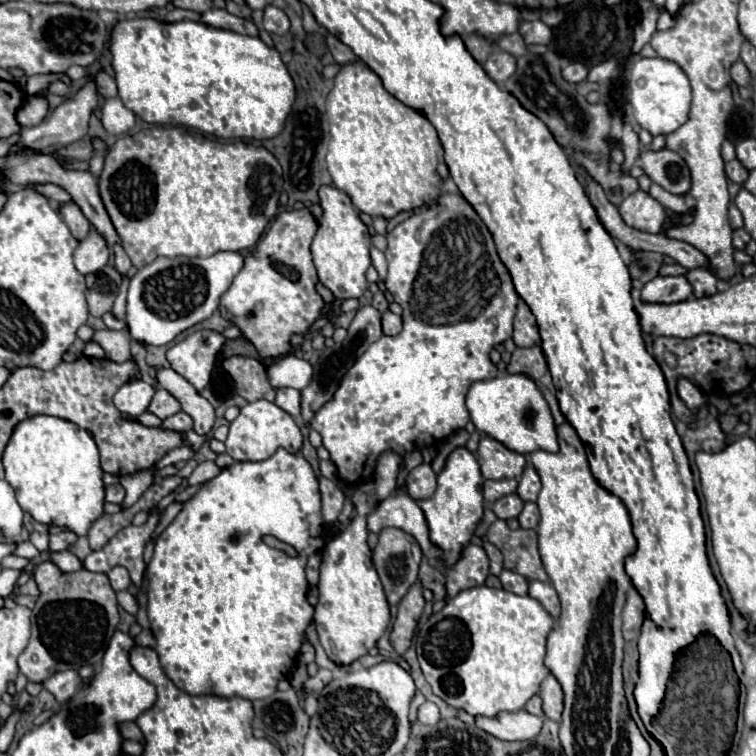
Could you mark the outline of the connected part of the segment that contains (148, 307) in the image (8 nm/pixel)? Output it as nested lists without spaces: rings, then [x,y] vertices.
[[[217,252],[211,258],[157,258],[145,268],[139,268],[129,282],[127,294],[127,324],[131,336],[147,346],[163,346],[179,332],[209,318],[235,274],[243,268],[243,260],[239,252]]]

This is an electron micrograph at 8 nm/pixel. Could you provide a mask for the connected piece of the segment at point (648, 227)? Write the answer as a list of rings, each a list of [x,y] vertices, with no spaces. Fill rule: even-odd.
[[[637,190],[619,204],[619,214],[627,226],[657,234],[665,222],[665,208],[647,192]]]

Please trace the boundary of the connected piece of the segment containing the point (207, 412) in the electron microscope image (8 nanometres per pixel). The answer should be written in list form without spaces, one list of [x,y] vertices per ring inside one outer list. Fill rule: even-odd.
[[[165,368],[157,372],[157,380],[161,384],[161,388],[169,390],[179,402],[181,408],[193,418],[195,422],[195,432],[197,434],[207,434],[213,428],[215,422],[215,410],[213,406],[193,388],[193,384],[189,384],[183,376],[179,376],[175,370]]]

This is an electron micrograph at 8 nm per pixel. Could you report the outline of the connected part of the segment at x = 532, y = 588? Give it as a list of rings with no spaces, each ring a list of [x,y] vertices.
[[[527,580],[529,585],[528,594],[531,598],[539,600],[543,604],[543,608],[553,616],[553,618],[559,618],[561,614],[561,604],[559,604],[559,598],[557,598],[557,592],[551,581],[541,582],[541,580]]]

